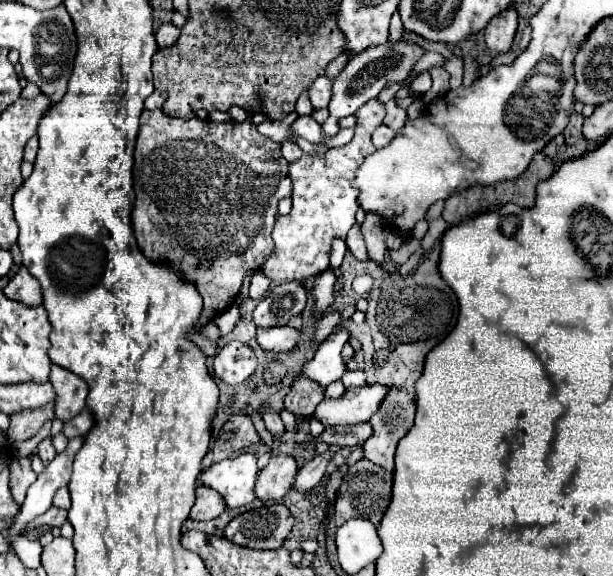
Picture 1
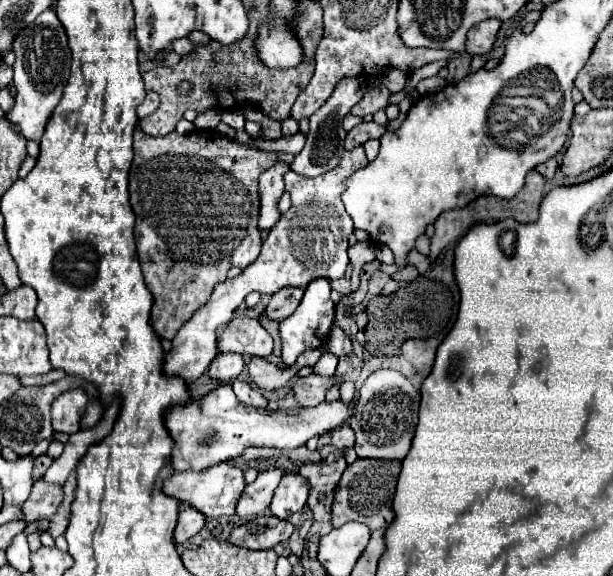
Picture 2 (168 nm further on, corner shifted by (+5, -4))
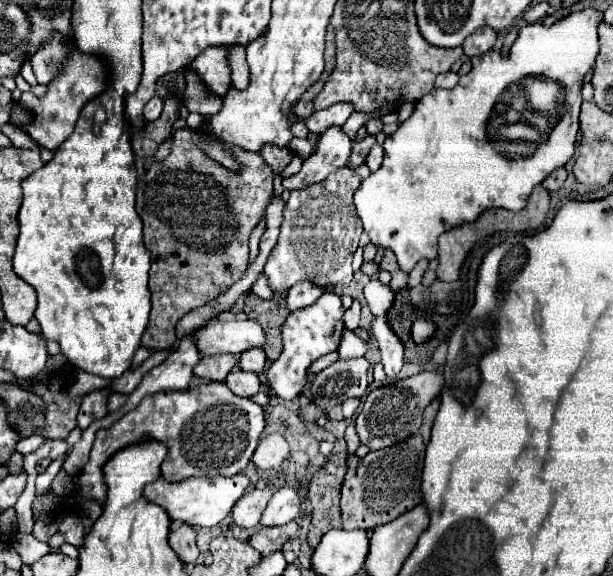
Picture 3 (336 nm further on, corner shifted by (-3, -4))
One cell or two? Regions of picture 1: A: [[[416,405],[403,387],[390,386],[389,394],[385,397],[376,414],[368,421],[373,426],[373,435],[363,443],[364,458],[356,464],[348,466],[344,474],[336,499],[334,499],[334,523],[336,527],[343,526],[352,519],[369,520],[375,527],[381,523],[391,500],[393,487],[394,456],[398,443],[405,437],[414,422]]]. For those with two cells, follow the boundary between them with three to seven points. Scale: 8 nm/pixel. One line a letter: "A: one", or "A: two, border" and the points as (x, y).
A: two, border (364, 458), (366, 457), (392, 473)

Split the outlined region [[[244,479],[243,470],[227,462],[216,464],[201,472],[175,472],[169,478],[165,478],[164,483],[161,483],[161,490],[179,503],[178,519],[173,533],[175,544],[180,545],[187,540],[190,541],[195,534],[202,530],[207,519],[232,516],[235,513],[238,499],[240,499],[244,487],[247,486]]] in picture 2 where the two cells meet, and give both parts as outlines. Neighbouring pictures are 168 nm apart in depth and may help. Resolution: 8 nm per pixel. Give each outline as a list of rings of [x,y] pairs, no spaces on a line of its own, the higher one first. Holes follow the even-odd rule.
[[[222,462],[201,472],[175,472],[169,478],[165,478],[164,483],[161,483],[161,490],[168,497],[176,499],[179,505],[187,505],[197,510],[197,513],[202,514],[206,519],[211,519],[232,516],[235,513],[238,499],[240,499],[244,487],[247,486],[244,479],[244,472],[240,467]]]
[[[179,505],[178,519],[173,533],[175,544],[180,545],[184,544],[187,540],[190,541],[195,534],[202,530],[206,520],[206,517],[197,513],[197,510],[187,505]]]

